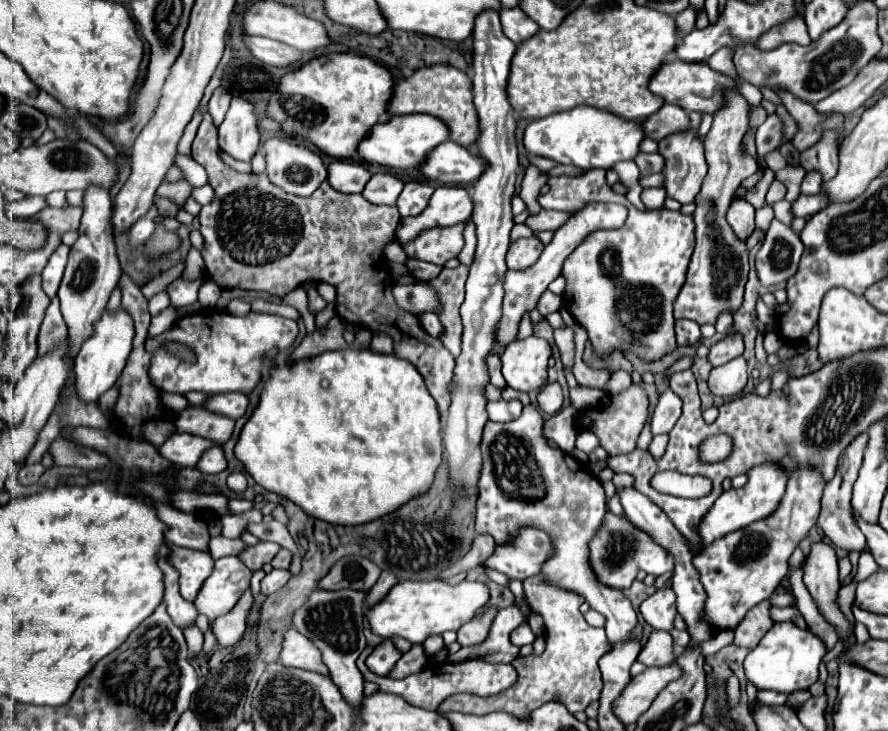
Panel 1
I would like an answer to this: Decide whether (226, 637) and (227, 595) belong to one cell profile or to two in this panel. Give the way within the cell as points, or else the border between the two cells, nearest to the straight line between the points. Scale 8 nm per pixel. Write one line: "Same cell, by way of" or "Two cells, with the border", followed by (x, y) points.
Two cells, with the border (210, 622), (217, 616), (228, 613), (240, 600), (244, 591), (249, 588)

